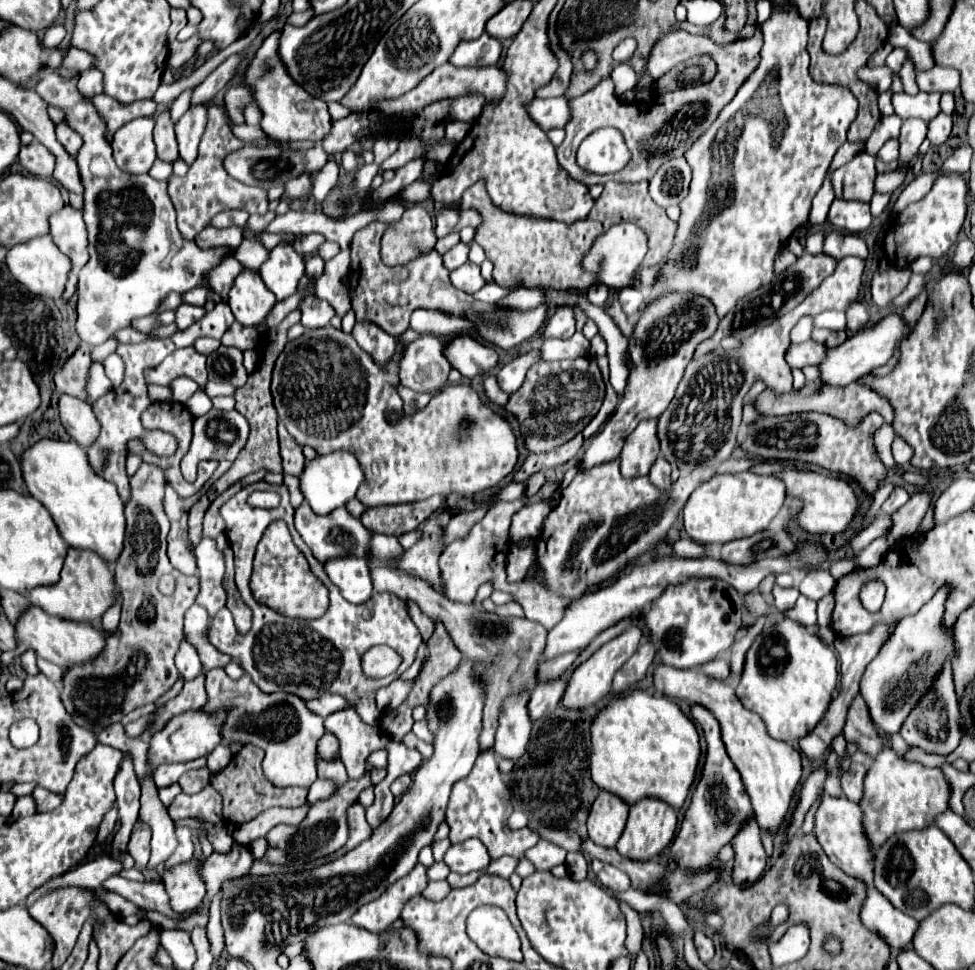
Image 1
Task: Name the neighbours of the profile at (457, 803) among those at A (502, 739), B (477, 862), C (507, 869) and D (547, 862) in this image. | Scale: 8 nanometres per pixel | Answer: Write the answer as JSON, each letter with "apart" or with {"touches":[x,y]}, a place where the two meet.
{"A":{"touches":[495,753]},"B":{"touches":[480,841]},"C":{"touches":[506,856]},"D":{"touches":[530,847]}}

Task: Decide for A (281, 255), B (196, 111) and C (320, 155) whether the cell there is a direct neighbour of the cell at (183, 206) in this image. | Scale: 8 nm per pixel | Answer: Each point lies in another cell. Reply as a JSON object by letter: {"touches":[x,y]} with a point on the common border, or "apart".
{"A":"apart","B":{"touches":[201,137]},"C":{"touches":[235,177]}}

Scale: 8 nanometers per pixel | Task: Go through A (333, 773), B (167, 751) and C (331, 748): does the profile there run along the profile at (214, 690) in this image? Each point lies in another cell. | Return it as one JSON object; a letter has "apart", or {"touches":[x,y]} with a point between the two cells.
{"A":{"touches":[317,767]},"B":{"touches":[222,722]},"C":{"touches":[316,744]}}

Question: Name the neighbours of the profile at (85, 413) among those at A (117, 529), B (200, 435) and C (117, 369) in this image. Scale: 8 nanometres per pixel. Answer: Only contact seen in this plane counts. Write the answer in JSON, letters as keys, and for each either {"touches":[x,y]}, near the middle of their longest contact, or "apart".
{"A":{"touches":[76,442]},"B":"apart","C":"apart"}

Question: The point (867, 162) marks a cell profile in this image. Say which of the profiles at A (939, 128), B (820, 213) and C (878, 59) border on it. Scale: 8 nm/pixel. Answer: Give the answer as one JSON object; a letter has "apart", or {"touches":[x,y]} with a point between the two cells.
{"A":"apart","B":{"touches":[832,186]},"C":"apart"}

